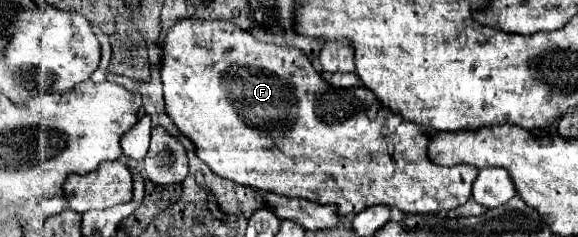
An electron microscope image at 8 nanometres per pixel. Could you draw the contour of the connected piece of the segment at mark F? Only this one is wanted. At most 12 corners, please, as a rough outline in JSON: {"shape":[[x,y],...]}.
{"shape":[[231,22],[163,40],[167,116],[221,178],[453,210],[479,170]]}

